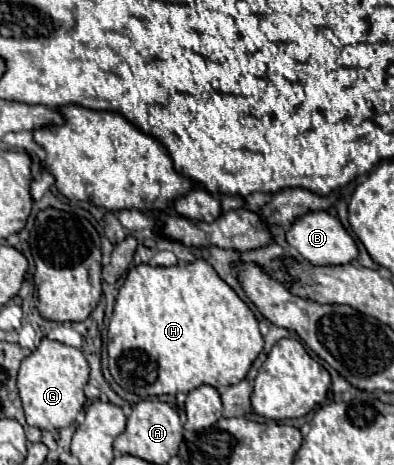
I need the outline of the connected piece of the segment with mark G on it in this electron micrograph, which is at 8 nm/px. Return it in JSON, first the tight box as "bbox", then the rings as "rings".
{"bbox":[17,338,89,430],"rings":[[[43,338],[41,344],[21,362],[17,388],[27,416],[27,424],[41,430],[61,430],[75,422],[75,416],[85,404],[83,388],[89,380],[89,364],[81,350]]]}

